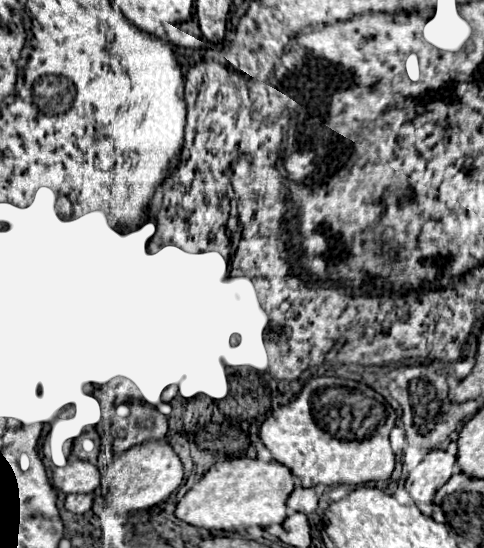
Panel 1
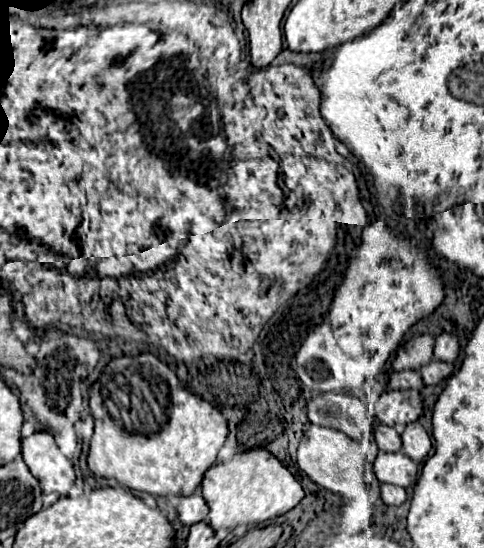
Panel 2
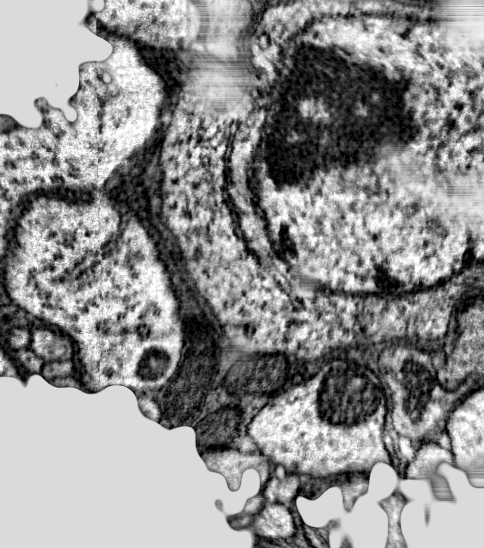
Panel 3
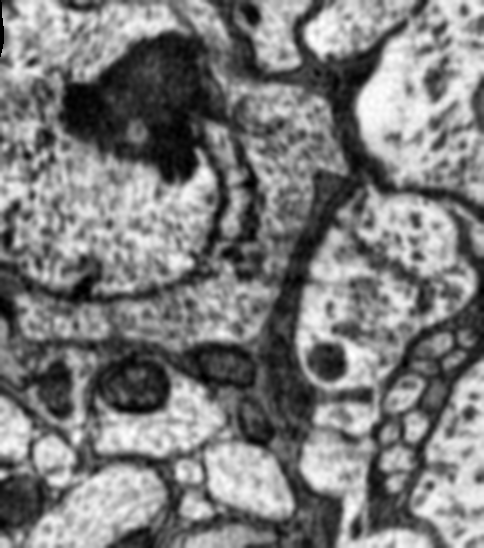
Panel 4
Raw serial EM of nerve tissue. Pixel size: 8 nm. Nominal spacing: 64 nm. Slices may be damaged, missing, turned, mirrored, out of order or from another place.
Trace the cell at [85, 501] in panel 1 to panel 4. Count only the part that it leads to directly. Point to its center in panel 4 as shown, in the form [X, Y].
[396, 484]

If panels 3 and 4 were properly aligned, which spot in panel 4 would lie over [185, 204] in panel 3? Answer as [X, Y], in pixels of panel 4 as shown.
[297, 211]

